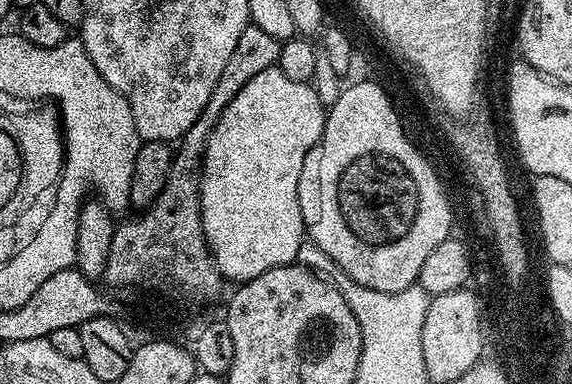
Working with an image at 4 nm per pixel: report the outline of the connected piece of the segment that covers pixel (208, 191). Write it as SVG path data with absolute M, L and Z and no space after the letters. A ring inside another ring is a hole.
M279 65L266 68L266 72L258 72L254 80L244 85L242 92L226 104L218 124L208 137L208 143L204 149L204 156L200 159L200 215L202 216L202 228L208 241L208 251L212 253L212 258L220 269L221 275L225 279L233 278L233 283L243 284L262 276L262 272L270 272L270 268L279 266L291 266L299 259L300 247L306 242L306 226L304 230L304 210L300 207L300 177L304 174L304 165L308 162L308 153L315 151L320 145L320 137L324 135L324 120L326 117L326 107L318 100L318 92L311 84L290 80L286 72L282 72Z

